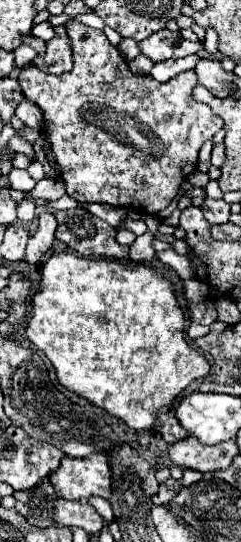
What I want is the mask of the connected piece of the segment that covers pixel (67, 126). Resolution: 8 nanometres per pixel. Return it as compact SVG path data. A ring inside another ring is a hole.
M76 20L64 24L72 46L74 68L68 74L48 74L36 64L28 64L20 72L22 94L40 106L44 114L44 130L52 142L52 152L66 182L66 192L80 202L104 202L116 208L134 208L146 214L158 214L178 194L186 176L196 170L198 152L220 128L222 118L210 106L190 98L198 78L194 70L182 72L170 82L158 82L150 76L138 76L128 70L124 56L112 46L104 32L92 30Z

